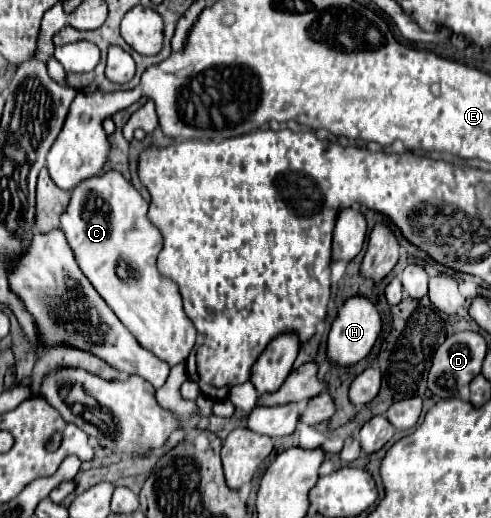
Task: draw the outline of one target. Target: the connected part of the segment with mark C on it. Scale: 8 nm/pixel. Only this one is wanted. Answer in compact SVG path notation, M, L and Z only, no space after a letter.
M109 171L105 175L91 177L73 189L71 201L65 213L61 215L61 229L69 241L69 247L75 253L75 259L83 275L91 281L95 291L99 291L99 295L113 309L119 321L135 335L141 347L155 353L159 359L167 361L173 367L185 361L189 351L193 349L195 327L183 313L183 303L181 303L177 285L157 271L155 261L157 261L159 249L163 247L163 239L157 227L149 223L147 209L149 209L149 203L139 195L139 191L121 173Z

